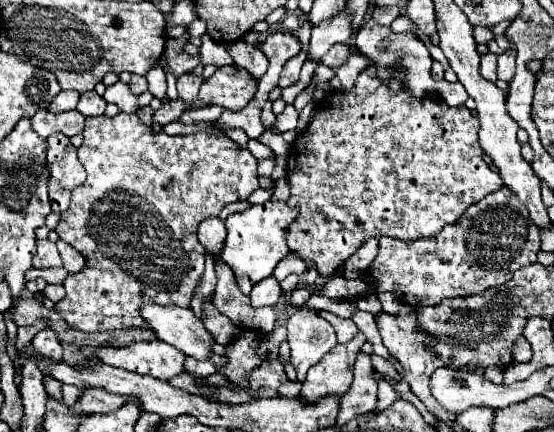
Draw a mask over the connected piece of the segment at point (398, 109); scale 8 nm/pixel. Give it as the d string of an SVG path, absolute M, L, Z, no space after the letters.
M370 68L362 70L352 90L348 90L348 92L338 90L334 94L324 96L316 104L316 114L314 114L312 124L304 130L304 134L300 134L296 138L296 142L292 144L292 150L288 154L288 184L290 184L288 206L300 208L300 214L296 216L296 220L286 230L286 240L288 240L290 252L294 252L302 260L314 262L320 274L332 274L370 238L378 240L380 236L392 236L392 238L410 242L410 240L418 240L418 238L436 236L446 224L456 222L466 212L468 206L480 202L484 196L488 196L488 194L492 194L492 192L496 192L496 190L500 190L504 186L500 174L492 172L488 168L488 164L482 160L482 150L480 150L480 144L476 142L476 130L478 128L480 128L480 124L476 122L476 118L470 114L470 110L464 104L452 108L452 106L448 106L444 100L440 100L436 96L412 98L410 94L390 92L376 78L376 74L372 74Z

